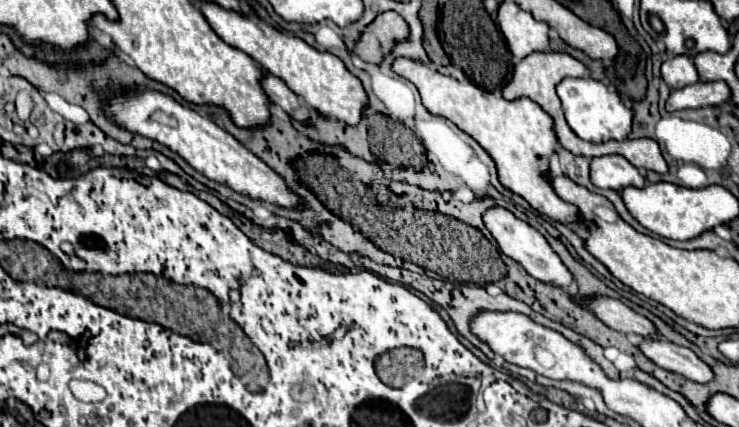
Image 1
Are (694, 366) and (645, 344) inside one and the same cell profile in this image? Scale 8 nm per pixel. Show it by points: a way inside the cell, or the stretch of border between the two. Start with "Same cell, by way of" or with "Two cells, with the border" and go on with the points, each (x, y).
Same cell, by way of (669, 354)

